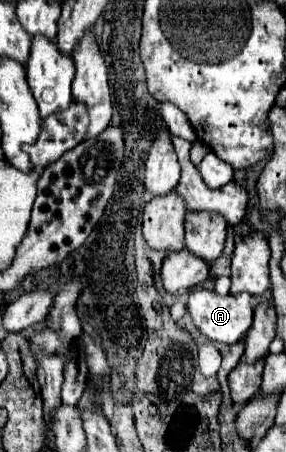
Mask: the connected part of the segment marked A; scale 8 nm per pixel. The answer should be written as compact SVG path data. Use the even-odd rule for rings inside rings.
M197 287L189 295L189 313L199 327L199 331L217 343L237 343L241 337L247 335L253 323L253 305L251 295L217 295L215 291Z

